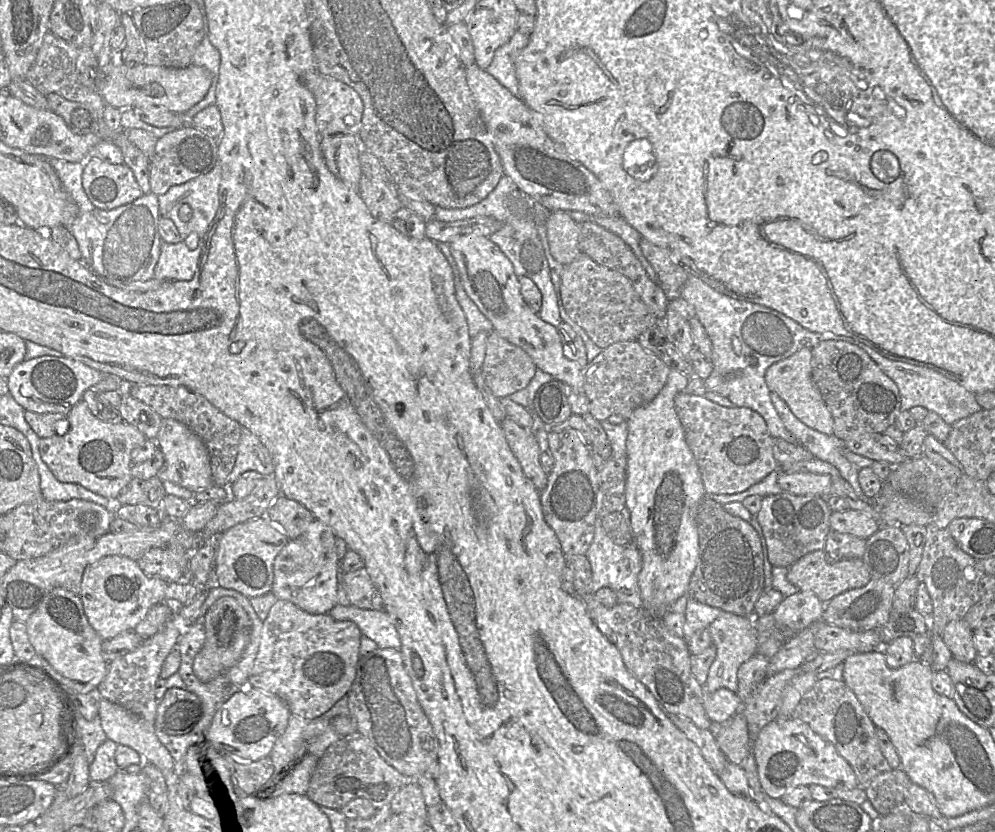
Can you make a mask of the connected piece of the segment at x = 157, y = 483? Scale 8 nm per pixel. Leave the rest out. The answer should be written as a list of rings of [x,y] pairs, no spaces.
[[[157,476],[147,480],[133,478],[117,496],[116,501],[120,505],[141,504],[162,510],[162,502],[166,495],[163,482]]]

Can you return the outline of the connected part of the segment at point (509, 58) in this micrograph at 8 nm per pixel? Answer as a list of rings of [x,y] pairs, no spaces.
[[[518,31],[511,39],[499,47],[486,71],[514,96],[520,97],[519,83],[516,76],[516,60],[519,53],[526,47],[530,39],[527,34]]]

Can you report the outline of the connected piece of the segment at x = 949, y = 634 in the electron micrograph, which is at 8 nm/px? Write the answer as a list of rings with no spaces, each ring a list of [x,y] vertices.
[[[962,619],[949,622],[941,635],[953,658],[973,663],[978,655],[973,641],[973,630]]]

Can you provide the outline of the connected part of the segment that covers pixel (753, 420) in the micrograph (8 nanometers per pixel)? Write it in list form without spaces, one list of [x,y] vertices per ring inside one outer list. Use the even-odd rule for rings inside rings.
[[[686,393],[677,394],[674,401],[685,432],[685,440],[701,472],[706,496],[743,492],[779,468],[773,456],[773,437],[764,418],[756,411],[746,407],[726,408],[703,396]]]

